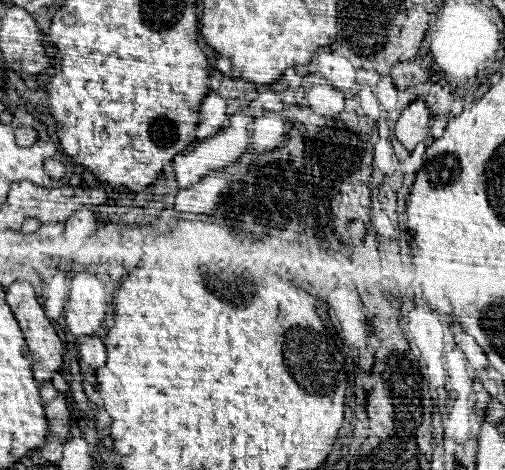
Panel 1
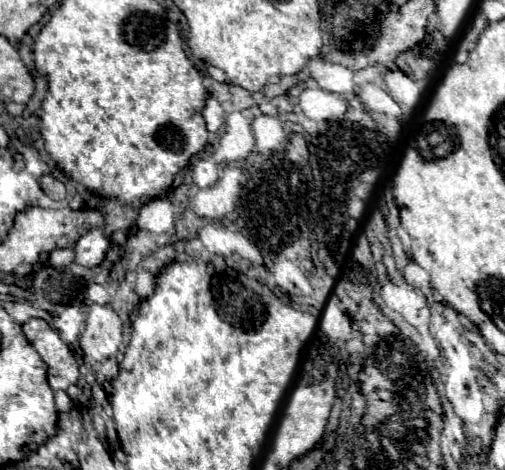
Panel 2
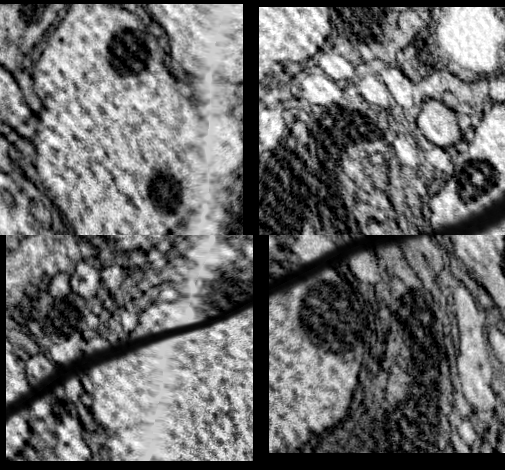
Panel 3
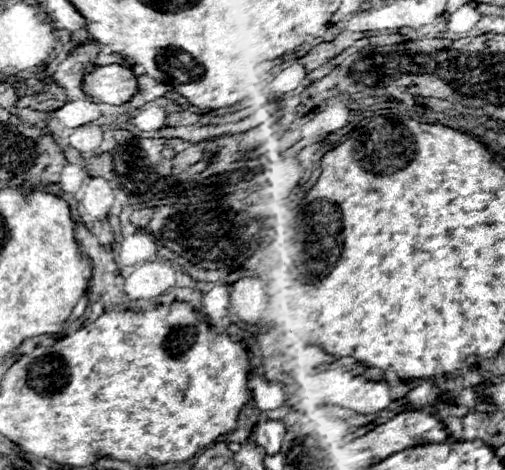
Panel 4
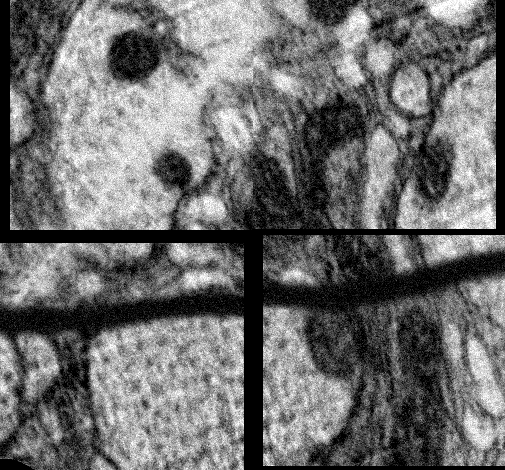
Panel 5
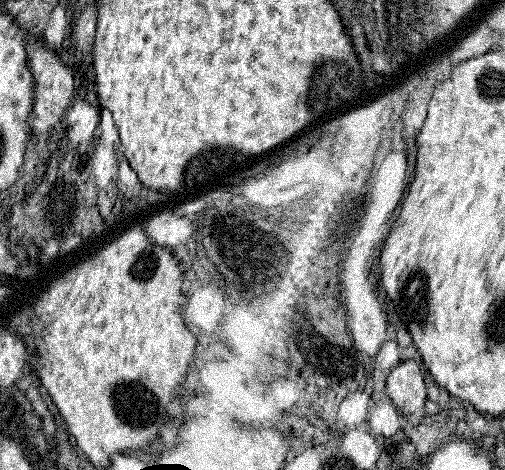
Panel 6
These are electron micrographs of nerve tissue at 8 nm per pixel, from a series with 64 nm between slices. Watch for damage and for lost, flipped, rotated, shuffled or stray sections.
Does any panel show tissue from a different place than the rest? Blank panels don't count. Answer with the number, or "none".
none

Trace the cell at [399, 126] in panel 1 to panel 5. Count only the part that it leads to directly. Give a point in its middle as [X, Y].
[410, 87]

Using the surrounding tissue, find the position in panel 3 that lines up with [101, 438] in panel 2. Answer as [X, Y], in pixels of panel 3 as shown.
[79, 430]

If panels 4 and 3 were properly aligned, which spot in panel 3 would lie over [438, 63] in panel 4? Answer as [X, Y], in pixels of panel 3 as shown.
[422, 395]

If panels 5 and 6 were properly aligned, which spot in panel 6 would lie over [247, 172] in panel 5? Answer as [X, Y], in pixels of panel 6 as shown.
[213, 268]

